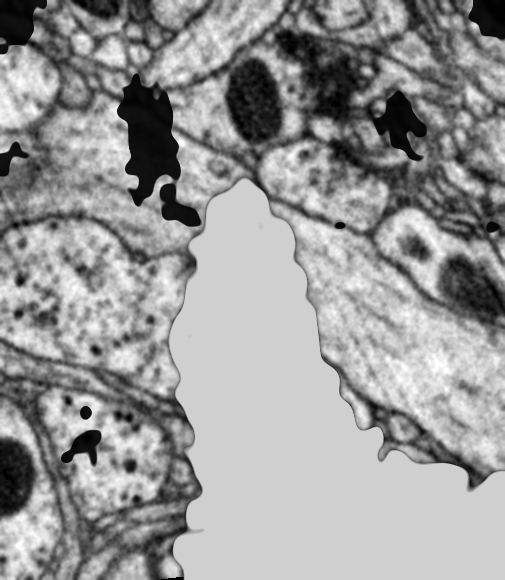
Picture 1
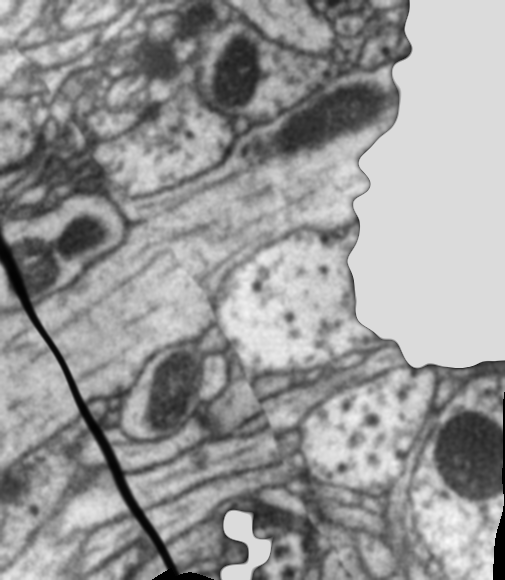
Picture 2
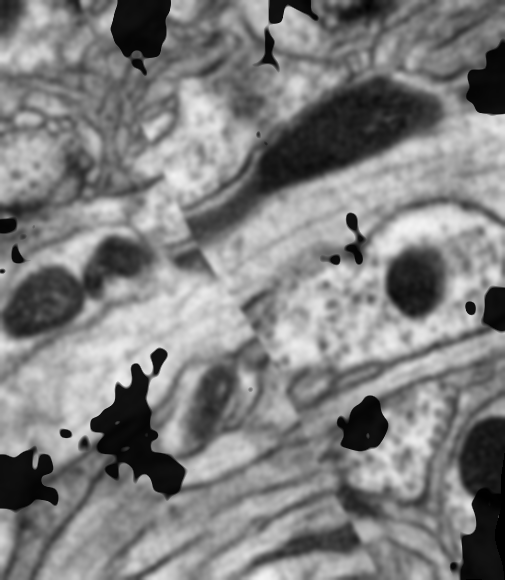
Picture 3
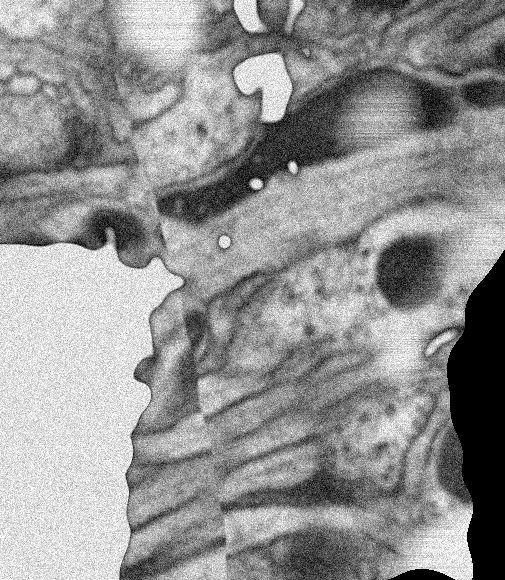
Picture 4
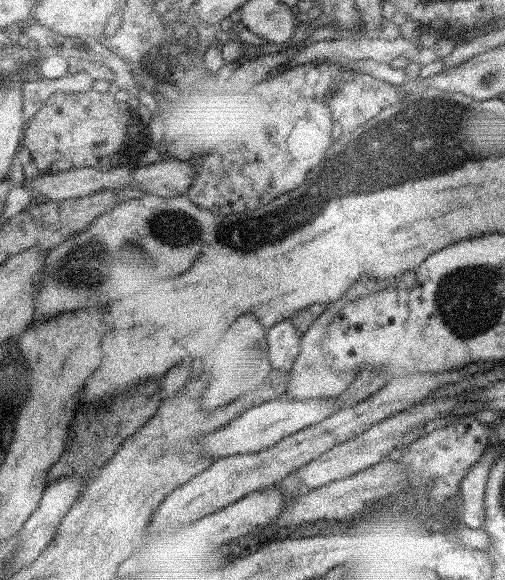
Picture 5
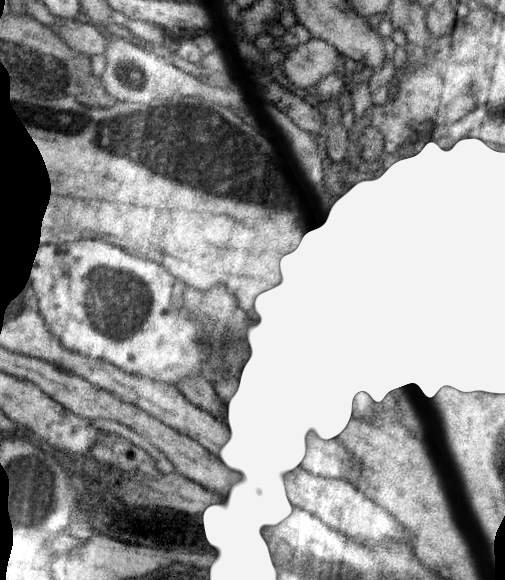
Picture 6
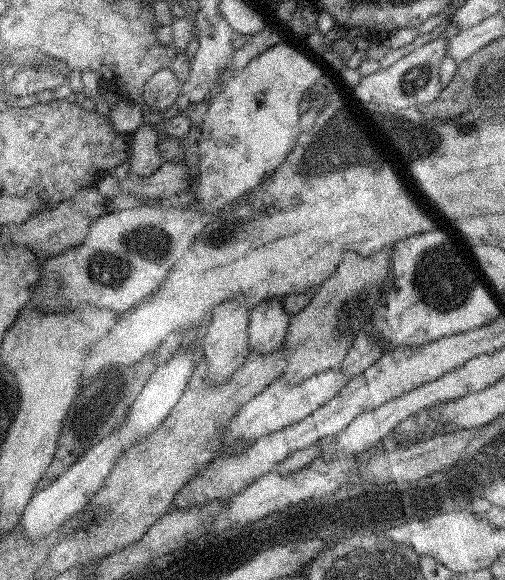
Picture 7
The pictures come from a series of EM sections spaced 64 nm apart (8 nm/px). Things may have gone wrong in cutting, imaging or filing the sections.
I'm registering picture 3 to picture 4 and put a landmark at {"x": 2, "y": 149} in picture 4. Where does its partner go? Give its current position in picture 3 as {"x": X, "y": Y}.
{"x": 10, "y": 186}

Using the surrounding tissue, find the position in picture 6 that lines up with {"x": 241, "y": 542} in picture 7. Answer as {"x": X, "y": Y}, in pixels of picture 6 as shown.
{"x": 309, "y": 567}

